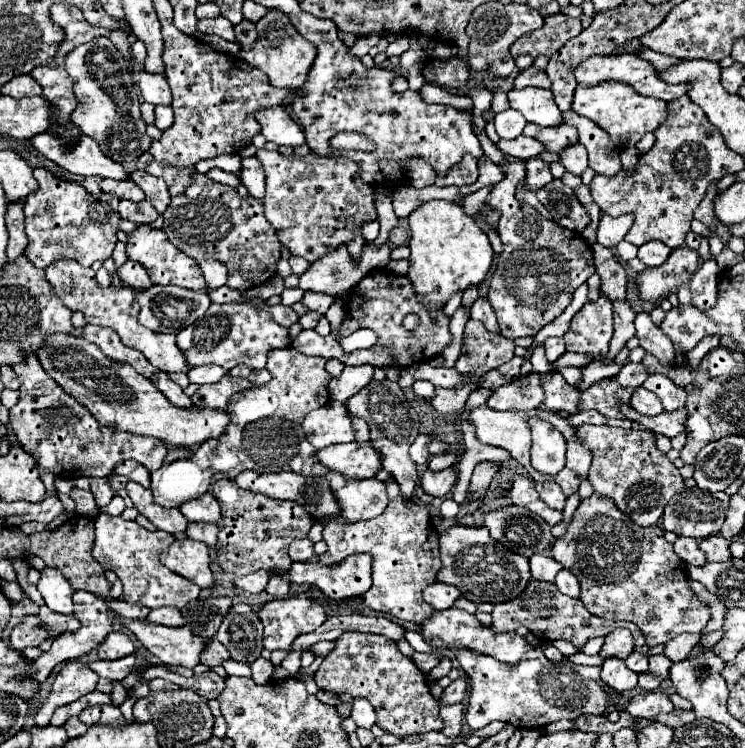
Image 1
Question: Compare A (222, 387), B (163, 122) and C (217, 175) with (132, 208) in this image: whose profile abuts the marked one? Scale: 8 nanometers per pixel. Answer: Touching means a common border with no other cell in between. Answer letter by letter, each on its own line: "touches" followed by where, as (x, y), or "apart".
A: apart
B: apart
C: apart

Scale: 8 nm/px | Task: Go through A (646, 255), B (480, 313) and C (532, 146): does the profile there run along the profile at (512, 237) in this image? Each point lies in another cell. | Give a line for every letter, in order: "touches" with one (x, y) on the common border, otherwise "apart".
A: apart
B: touches (494, 314)
C: touches (516, 157)

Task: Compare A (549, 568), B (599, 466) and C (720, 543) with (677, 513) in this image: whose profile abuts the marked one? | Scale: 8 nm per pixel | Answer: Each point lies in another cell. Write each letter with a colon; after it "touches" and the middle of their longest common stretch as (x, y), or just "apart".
A: apart
B: touches (669, 501)
C: touches (707, 536)

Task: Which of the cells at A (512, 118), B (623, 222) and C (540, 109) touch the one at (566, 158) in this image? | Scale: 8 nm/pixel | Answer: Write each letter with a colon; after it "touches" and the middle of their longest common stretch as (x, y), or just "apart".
A: apart
B: apart
C: apart

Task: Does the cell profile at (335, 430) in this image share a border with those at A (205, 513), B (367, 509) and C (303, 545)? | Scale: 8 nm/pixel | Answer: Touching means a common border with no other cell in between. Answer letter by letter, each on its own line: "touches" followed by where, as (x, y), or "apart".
A: apart
B: apart
C: apart

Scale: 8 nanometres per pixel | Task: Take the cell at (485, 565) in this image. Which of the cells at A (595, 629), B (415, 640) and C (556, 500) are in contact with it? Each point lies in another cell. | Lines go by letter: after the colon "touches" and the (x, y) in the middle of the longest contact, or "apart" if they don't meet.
A: touches (514, 597)
B: apart
C: apart

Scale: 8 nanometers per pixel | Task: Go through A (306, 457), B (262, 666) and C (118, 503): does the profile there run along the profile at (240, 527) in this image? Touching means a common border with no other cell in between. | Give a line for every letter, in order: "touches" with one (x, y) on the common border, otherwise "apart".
A: touches (219, 477)
B: apart
C: apart

